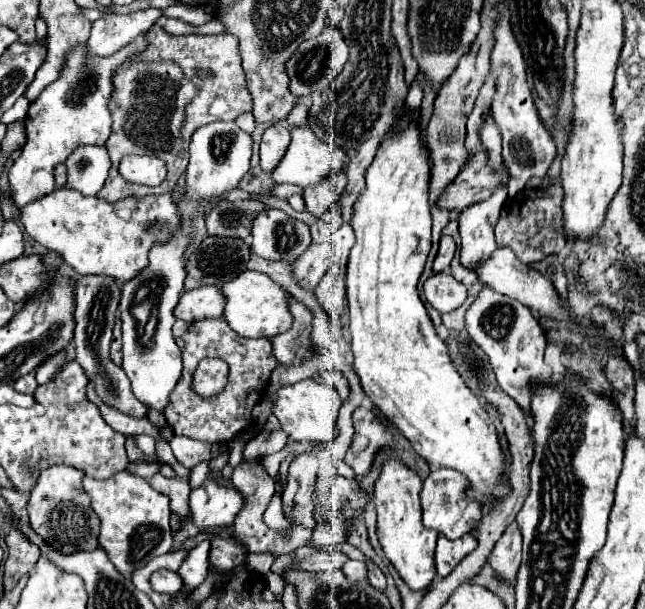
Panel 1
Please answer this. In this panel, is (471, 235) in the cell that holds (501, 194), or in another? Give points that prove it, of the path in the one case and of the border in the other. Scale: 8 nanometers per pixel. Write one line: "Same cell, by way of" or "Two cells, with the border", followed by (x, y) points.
Same cell, by way of (468, 232)

